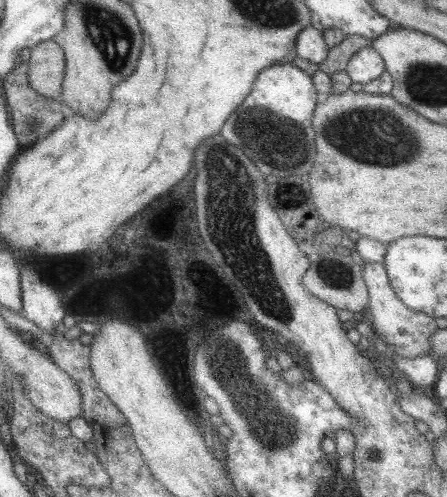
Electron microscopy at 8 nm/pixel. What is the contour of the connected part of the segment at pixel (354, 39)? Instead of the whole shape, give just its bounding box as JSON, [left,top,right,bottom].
[319,35,371,75]

